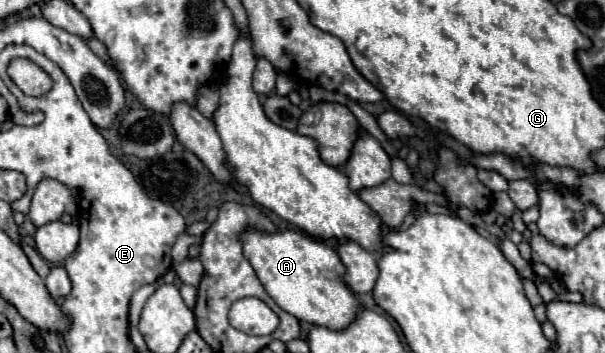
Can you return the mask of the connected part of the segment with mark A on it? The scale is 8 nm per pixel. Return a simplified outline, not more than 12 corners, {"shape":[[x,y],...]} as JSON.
{"shape":[[300,231],[242,235],[280,309],[346,327],[364,307],[334,247]]}

